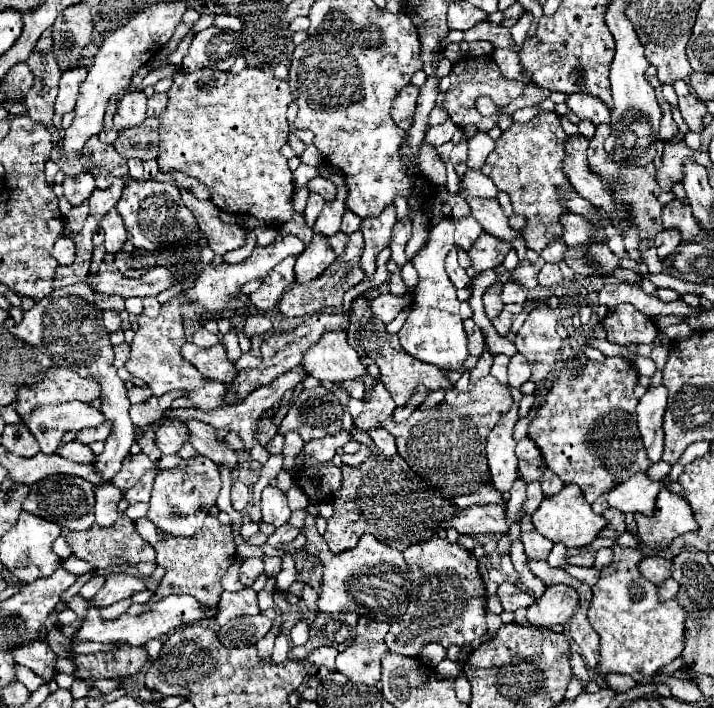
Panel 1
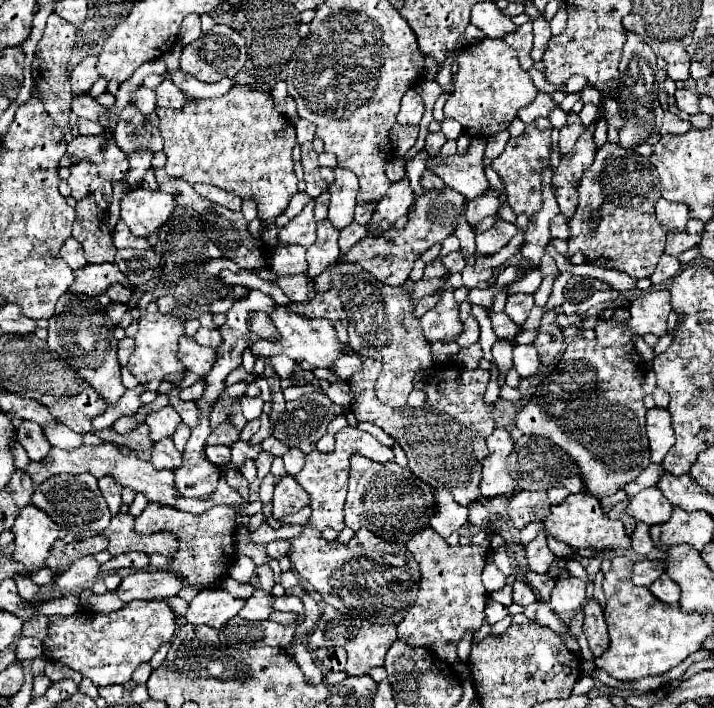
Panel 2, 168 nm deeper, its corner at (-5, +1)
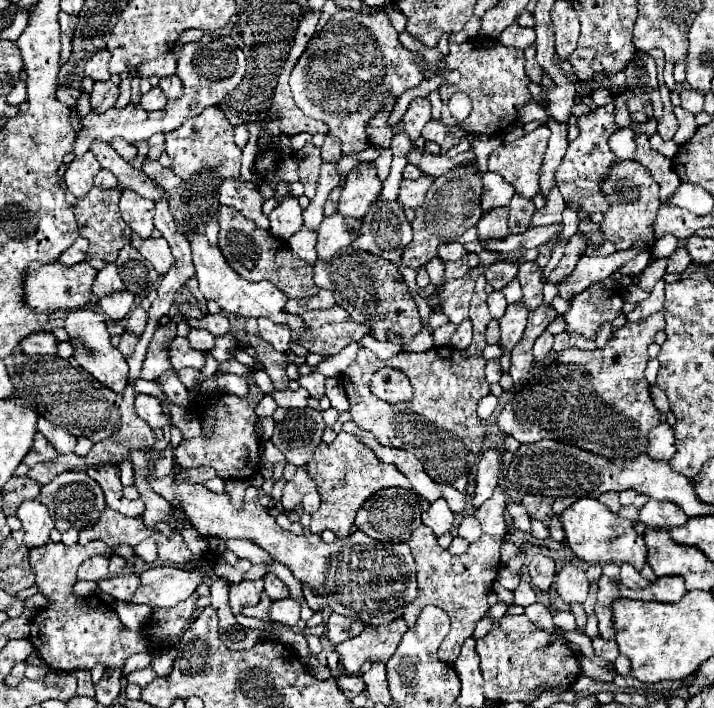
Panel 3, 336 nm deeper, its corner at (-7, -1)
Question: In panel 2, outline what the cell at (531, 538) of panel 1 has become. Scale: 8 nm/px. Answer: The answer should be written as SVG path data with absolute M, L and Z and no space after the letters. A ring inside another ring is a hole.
M544 530L538 532L538 536L526 546L526 558L528 558L528 566L530 570L538 572L538 574L546 574L552 566L552 562L556 560L554 552L548 548L546 544L546 534Z

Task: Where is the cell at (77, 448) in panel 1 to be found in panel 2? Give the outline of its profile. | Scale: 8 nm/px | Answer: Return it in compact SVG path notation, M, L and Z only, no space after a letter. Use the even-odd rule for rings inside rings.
M58 424L56 428L50 428L44 434L52 446L58 446L62 450L74 450L84 444L84 434L78 434L70 428L66 428L64 424Z

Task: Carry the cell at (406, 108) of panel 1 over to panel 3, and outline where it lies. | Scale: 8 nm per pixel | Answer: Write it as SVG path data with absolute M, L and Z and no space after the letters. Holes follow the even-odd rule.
M414 98L412 104L408 106L408 110L402 118L402 124L412 140L416 140L420 136L424 124L430 120L430 112L432 112L432 108L430 108L428 98Z

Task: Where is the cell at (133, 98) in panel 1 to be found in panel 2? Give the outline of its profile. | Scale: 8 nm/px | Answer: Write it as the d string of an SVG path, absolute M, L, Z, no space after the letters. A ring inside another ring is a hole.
M140 86L138 92L136 92L134 104L138 106L138 110L142 114L152 114L154 108L156 108L156 94L154 94L154 90L150 90L146 86Z

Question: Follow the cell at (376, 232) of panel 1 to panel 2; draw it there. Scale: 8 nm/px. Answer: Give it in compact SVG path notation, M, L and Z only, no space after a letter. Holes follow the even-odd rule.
M402 178L396 184L390 184L386 198L382 198L382 202L378 202L376 212L372 214L372 220L368 222L368 226L378 228L378 224L382 220L386 220L388 224L394 224L400 216L408 214L410 202L412 202L412 194L410 194L410 184L406 182L406 178Z

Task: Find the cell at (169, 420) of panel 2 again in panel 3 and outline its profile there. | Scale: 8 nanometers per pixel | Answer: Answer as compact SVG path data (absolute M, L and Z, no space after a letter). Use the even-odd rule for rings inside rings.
M136 394L136 414L150 428L162 428L164 424L168 424L168 418L162 412L160 402L154 396L148 396L148 394Z

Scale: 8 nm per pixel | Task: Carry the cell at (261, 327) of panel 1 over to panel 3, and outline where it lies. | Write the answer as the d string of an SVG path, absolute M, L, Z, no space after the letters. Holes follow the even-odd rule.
M258 318L258 332L276 352L286 352L290 342L292 342L290 326L288 324L276 324L268 318Z

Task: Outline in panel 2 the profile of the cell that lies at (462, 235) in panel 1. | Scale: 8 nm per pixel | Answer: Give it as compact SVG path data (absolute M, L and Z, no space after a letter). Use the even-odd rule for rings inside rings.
M490 188L486 194L482 194L482 198L474 198L474 202L466 204L466 220L470 226L476 226L482 222L482 218L496 214L498 208L498 194Z

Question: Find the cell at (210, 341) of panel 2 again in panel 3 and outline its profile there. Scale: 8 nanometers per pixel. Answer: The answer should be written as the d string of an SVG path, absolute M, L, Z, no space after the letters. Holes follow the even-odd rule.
M194 328L190 330L188 340L190 340L190 348L202 350L202 352L212 350L214 348L214 342L216 342L216 338L210 332L206 332L206 330L194 330Z

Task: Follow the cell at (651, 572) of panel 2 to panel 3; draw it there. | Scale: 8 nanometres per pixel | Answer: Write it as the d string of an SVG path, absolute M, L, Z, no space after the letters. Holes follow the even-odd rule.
M620 564L618 584L626 586L626 588L632 588L632 590L642 590L642 588L646 588L650 582L648 582L646 578L642 578L642 576L632 568L632 564Z

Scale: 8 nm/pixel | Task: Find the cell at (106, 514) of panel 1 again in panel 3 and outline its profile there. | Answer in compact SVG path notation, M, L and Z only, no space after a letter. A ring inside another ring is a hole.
M98 464L86 470L90 478L94 478L106 498L106 504L113 510L128 517L138 517L144 512L144 502L142 500L128 501L122 494L122 484L120 484L120 470L114 464Z

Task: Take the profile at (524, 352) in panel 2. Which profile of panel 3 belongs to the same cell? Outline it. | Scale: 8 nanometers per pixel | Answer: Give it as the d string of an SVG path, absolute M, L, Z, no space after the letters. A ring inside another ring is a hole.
M544 332L534 344L534 358L542 360L552 350L552 344L554 344L554 336L550 332Z

